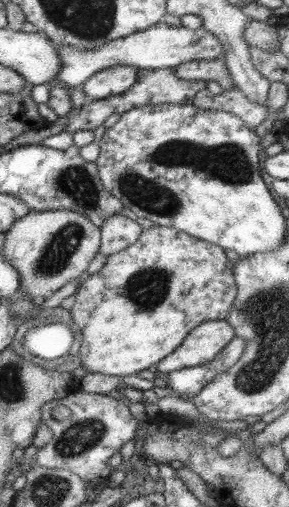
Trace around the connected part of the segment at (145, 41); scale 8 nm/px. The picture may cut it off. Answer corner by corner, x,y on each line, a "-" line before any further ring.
159,22
147,28
143,32
137,32
119,40
111,40
103,44
101,48
89,48
89,50
79,50
71,46
57,46
59,57
61,57
61,70
57,72
57,80
61,80
69,87
77,87
84,84
86,80
97,72
105,71
117,66
129,66
135,69
165,69
176,68
191,60
225,60
225,47
219,43
215,35
209,33
205,28
191,29
175,28

